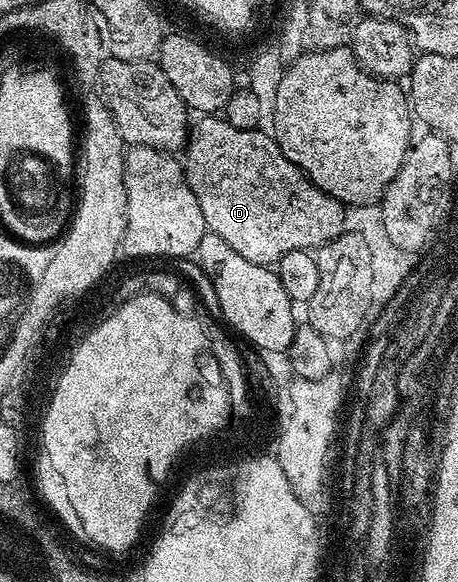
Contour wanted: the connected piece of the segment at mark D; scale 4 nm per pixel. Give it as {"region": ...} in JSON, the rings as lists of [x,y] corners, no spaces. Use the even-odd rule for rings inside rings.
{"region":[[[206,114],[201,118],[195,119],[192,127],[188,132],[188,139],[184,149],[184,171],[188,186],[195,195],[196,202],[199,203],[200,211],[204,216],[209,231],[215,232],[220,238],[224,238],[224,242],[228,242],[228,246],[232,246],[232,250],[236,250],[236,254],[248,258],[248,262],[256,262],[257,264],[265,264],[267,266],[277,265],[280,258],[284,258],[284,254],[288,254],[292,250],[317,250],[323,248],[328,242],[332,242],[342,232],[347,231],[346,224],[347,209],[336,198],[332,198],[324,190],[320,190],[313,182],[306,177],[296,165],[291,162],[288,157],[280,150],[280,146],[274,141],[273,135],[269,132],[259,130],[240,130],[236,126],[229,124],[225,118],[218,114]]]}

